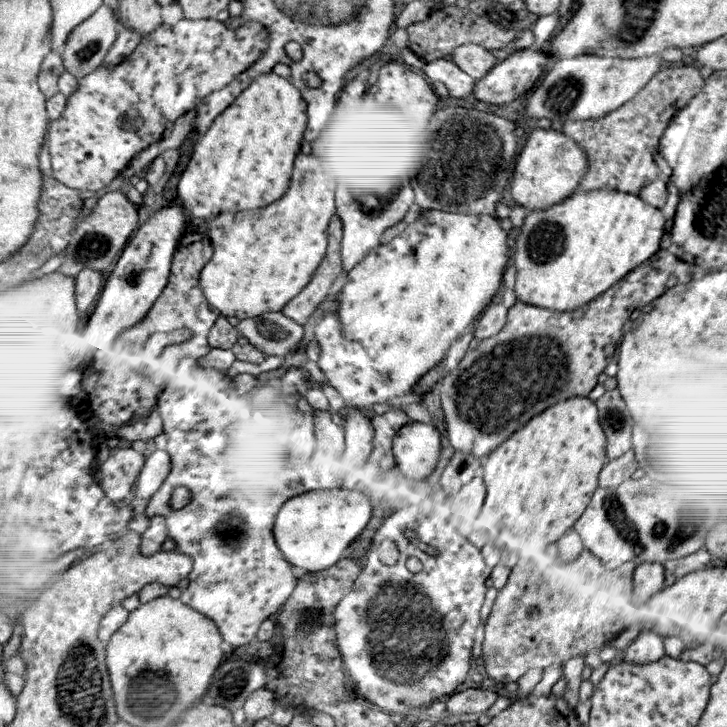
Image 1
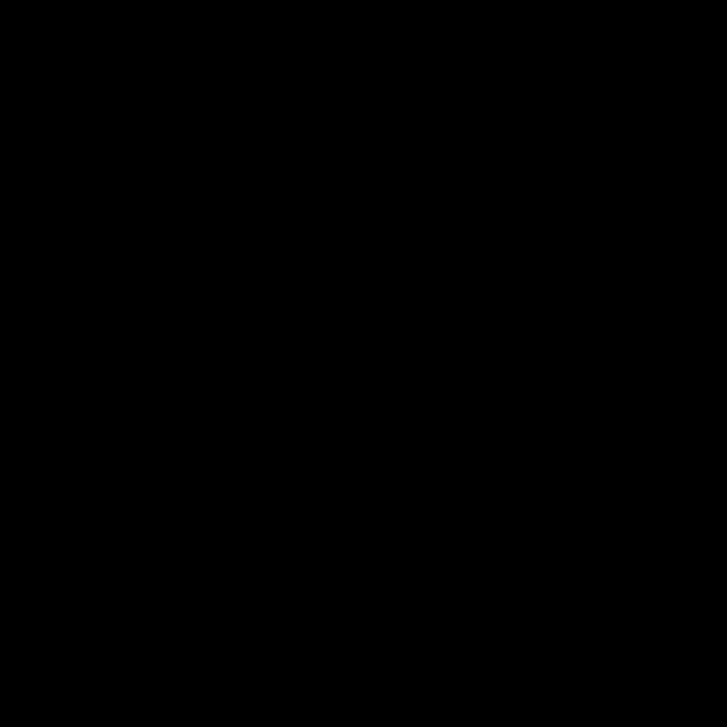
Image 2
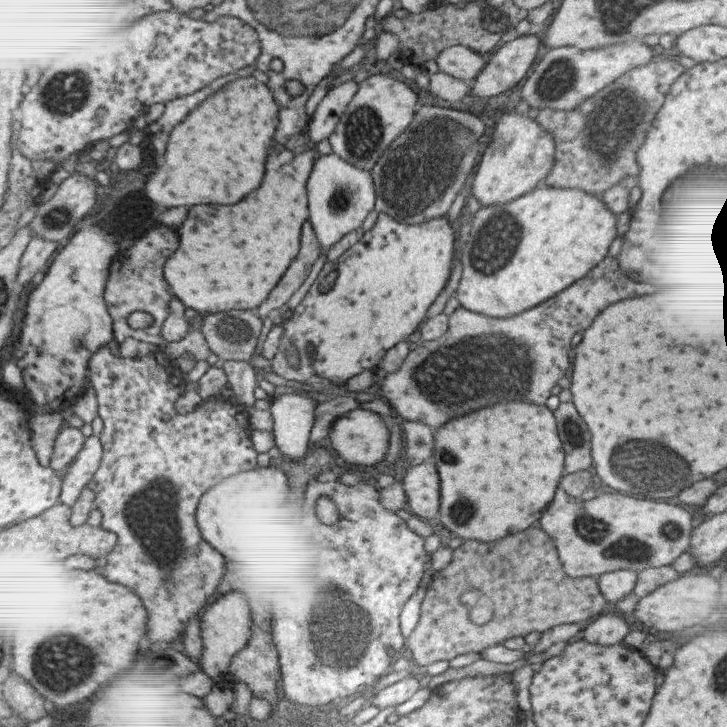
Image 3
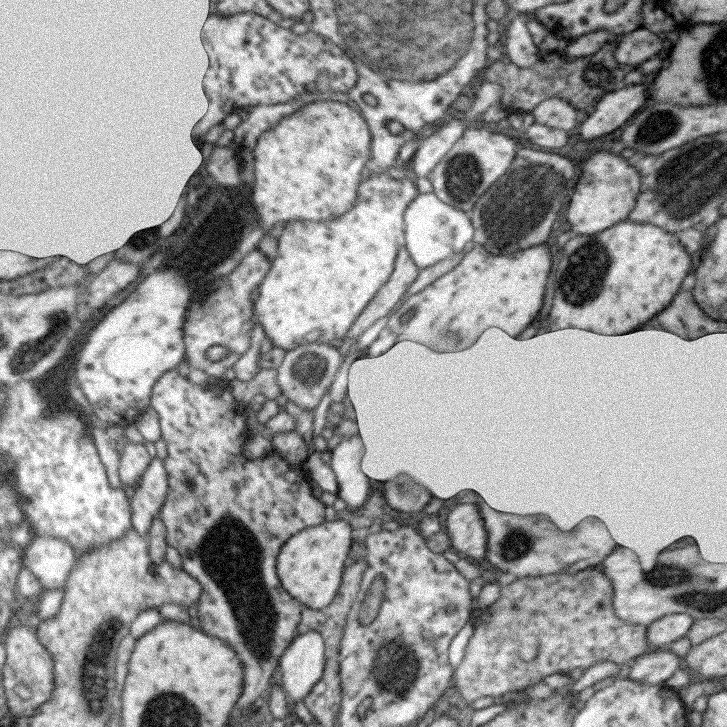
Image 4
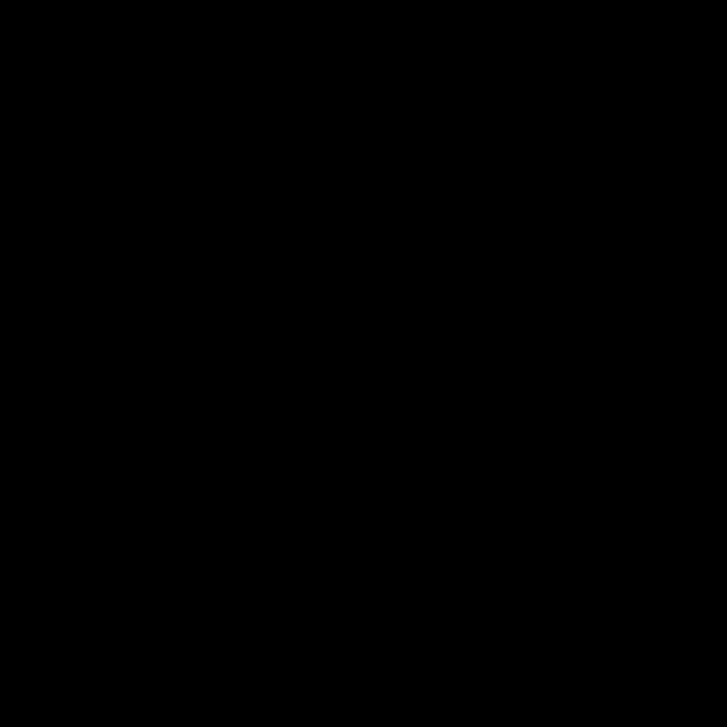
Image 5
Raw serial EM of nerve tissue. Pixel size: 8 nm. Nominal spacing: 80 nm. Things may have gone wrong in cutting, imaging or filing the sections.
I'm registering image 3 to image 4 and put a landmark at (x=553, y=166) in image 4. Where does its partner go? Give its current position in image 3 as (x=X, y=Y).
(x=459, y=122)

